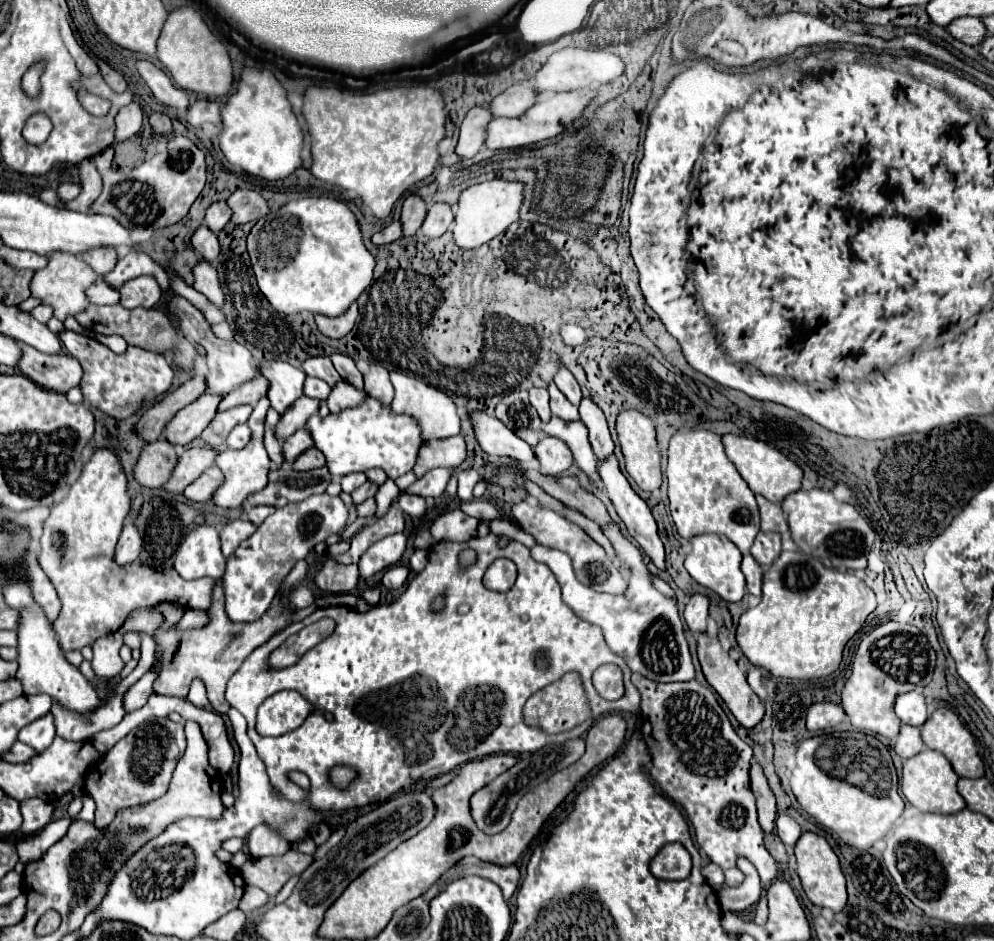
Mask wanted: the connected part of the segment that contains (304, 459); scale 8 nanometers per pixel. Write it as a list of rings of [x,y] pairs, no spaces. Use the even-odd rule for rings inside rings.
[[[310,447],[310,449],[306,449],[306,451],[292,463],[292,467],[294,467],[296,471],[310,471],[310,469],[322,467],[324,463],[326,463],[324,453],[322,453],[320,449],[316,449],[316,447]]]

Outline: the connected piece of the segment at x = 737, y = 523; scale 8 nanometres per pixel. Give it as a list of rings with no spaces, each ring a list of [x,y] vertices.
[[[706,429],[676,433],[668,447],[666,477],[670,515],[684,539],[702,533],[718,533],[726,535],[744,555],[750,551],[750,545],[760,531],[758,505],[748,483],[726,457],[720,435]]]

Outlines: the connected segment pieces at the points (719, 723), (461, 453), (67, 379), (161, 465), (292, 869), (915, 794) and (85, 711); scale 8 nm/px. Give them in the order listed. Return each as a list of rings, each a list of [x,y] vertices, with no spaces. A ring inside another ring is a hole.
[[[632,675],[632,683],[634,683],[636,689],[642,693],[642,703],[640,703],[640,707],[642,707],[642,737],[644,737],[644,741],[646,741],[646,745],[650,747],[652,765],[654,765],[652,771],[650,771],[650,775],[652,775],[652,779],[660,785],[660,789],[662,789],[674,803],[684,805],[684,809],[686,809],[686,813],[688,813],[688,817],[690,817],[690,821],[692,821],[692,825],[694,825],[696,843],[706,851],[706,855],[710,857],[711,862],[720,865],[724,870],[734,867],[738,857],[750,859],[752,865],[758,869],[762,883],[772,883],[772,881],[776,879],[778,865],[776,865],[776,861],[772,859],[772,855],[768,853],[768,849],[766,849],[766,845],[764,845],[764,831],[762,831],[760,825],[758,825],[754,795],[752,795],[752,791],[750,791],[750,781],[748,781],[748,767],[750,767],[750,759],[752,759],[752,749],[750,749],[750,745],[746,745],[746,743],[738,737],[738,733],[736,733],[734,727],[730,725],[726,713],[722,711],[718,699],[716,699],[716,693],[714,693],[710,687],[700,685],[696,679],[686,681],[686,683],[656,683],[656,681],[650,681],[650,679],[642,677],[642,675]]]
[[[462,435],[448,437],[448,439],[434,439],[420,447],[418,459],[414,465],[414,475],[420,479],[426,471],[436,467],[458,467],[466,459],[466,443]]]
[[[20,343],[24,355],[18,363],[18,369],[28,375],[34,383],[48,387],[52,391],[66,393],[72,387],[80,385],[82,367],[70,355],[46,355],[34,347]]]
[[[158,439],[144,447],[134,469],[136,481],[144,487],[162,487],[172,477],[178,463],[178,451],[166,439]]]
[[[288,851],[278,857],[264,857],[264,859],[250,859],[242,865],[240,873],[246,885],[254,885],[264,889],[270,897],[274,897],[288,879],[306,871],[314,861],[314,855],[304,855],[296,851]]]
[[[924,749],[918,755],[904,761],[902,771],[902,793],[904,797],[924,813],[954,814],[966,807],[966,801],[956,791],[958,775],[954,773],[950,761],[932,749]]]
[[[10,579],[10,583],[4,587],[4,599],[10,607],[16,607],[20,611],[20,627],[18,627],[18,673],[16,679],[22,683],[26,695],[50,695],[56,703],[60,703],[64,709],[76,711],[78,715],[90,715],[100,707],[100,699],[94,691],[94,687],[84,679],[84,675],[72,667],[58,645],[56,633],[52,631],[52,625],[48,619],[44,619],[44,613],[40,607],[32,601],[30,587],[24,579]]]

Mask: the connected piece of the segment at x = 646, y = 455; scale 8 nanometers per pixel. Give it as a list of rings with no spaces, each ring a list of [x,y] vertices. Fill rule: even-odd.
[[[622,411],[618,415],[618,421],[616,421],[616,431],[618,431],[618,441],[620,441],[620,447],[624,453],[626,471],[636,481],[636,485],[648,493],[660,489],[660,485],[662,485],[660,451],[658,451],[658,443],[656,443],[654,423],[640,411]]]

